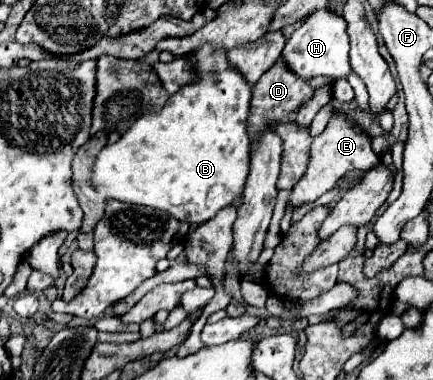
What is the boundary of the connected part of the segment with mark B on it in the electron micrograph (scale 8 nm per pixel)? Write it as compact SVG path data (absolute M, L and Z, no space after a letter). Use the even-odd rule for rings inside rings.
M203 45L203 49L191 57L191 63L197 65L195 71L199 81L171 95L161 111L141 115L119 137L119 141L107 143L93 163L91 183L105 199L155 207L171 213L179 221L199 225L243 195L249 175L249 139L245 121L249 113L251 87L239 71L229 69L227 53L213 51L211 45Z

